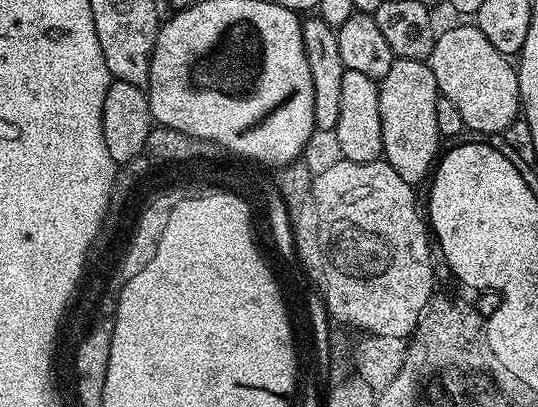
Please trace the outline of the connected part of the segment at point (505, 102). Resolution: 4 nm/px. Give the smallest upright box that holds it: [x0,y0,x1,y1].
[426,25,521,137]

